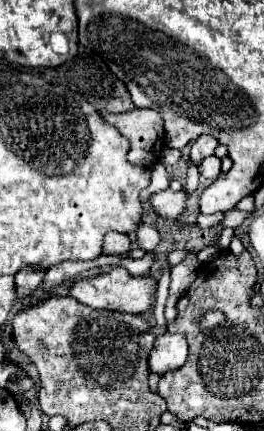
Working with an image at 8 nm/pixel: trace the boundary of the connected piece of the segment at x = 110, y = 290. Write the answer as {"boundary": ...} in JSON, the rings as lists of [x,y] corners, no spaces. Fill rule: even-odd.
{"boundary":[[[115,266],[107,274],[99,274],[95,278],[75,282],[71,286],[71,296],[91,308],[107,308],[107,310],[117,310],[117,312],[127,312],[127,314],[143,314],[153,306],[155,290],[157,290],[157,278],[153,278],[151,274],[135,278],[123,266]]]}

